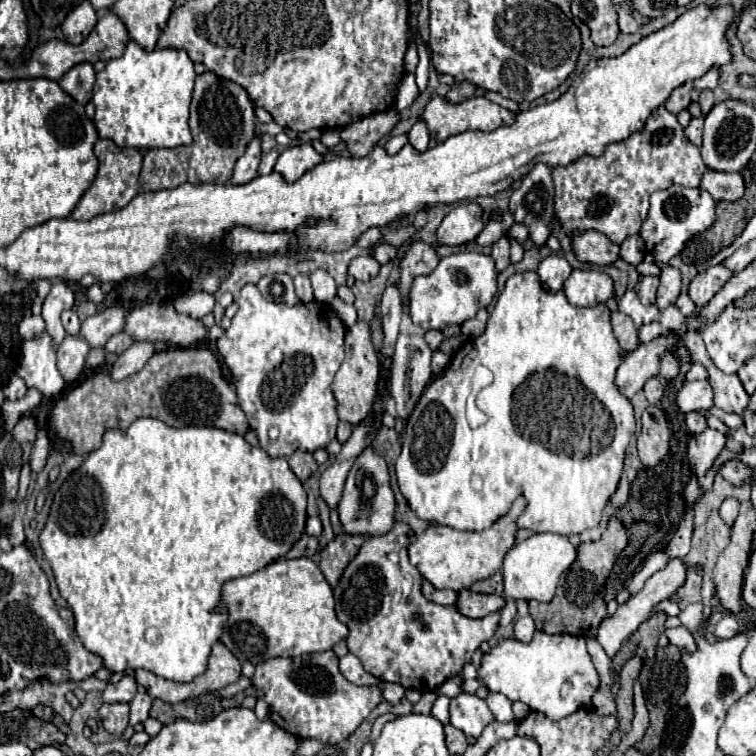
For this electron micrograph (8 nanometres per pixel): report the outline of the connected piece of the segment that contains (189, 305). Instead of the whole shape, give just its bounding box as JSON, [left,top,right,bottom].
[175,291,215,319]

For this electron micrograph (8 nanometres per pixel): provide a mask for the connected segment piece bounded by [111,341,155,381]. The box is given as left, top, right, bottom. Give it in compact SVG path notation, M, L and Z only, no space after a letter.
M135 341L125 353L119 355L119 359L113 363L111 369L111 377L115 381L125 379L137 371L143 369L143 365L151 359L151 355L155 353L155 347L151 341Z

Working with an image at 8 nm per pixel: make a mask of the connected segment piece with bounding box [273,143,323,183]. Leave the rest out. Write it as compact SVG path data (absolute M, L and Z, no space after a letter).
M295 145L295 147L287 147L281 151L273 171L277 171L279 175L283 175L283 179L287 179L287 183L297 181L305 171L313 169L317 163L321 163L323 157L309 145Z

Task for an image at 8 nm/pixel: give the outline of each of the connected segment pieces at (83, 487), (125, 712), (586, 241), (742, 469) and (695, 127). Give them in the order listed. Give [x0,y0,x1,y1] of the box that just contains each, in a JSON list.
[[39,417,307,683],[99,703,129,735],[571,231,619,265],[719,461,749,485],[685,117,703,147]]

